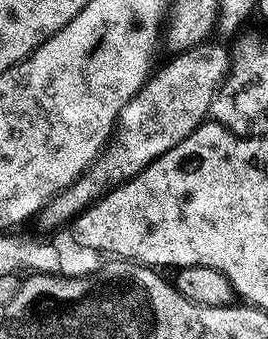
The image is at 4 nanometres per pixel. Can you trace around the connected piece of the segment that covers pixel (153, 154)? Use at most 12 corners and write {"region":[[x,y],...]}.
{"region":[[168,58],[111,140],[39,213],[57,229],[209,117],[231,59]]}

